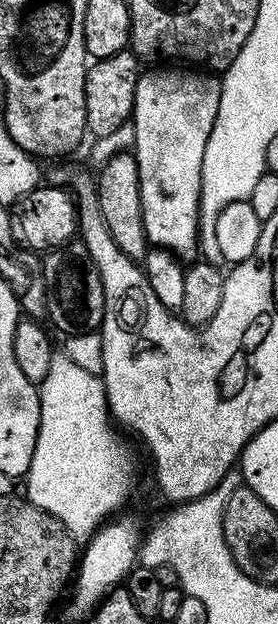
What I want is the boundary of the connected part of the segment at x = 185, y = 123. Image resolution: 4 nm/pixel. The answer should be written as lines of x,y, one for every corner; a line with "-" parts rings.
186,68
159,69
156,73
139,75
136,80
131,128
135,131
133,160
139,169
140,203
143,205
145,235
152,246
166,250
186,261
197,256
197,239
200,234
200,197
203,153
214,129
221,100
222,80
214,74
197,71
187,73

